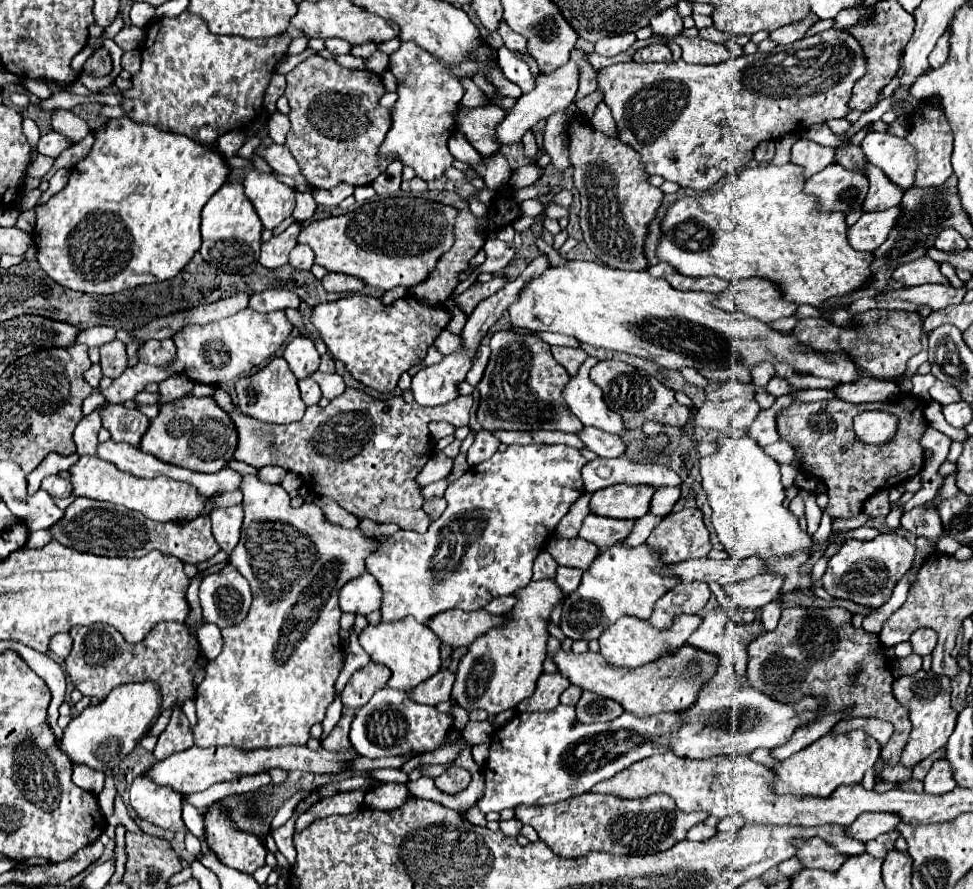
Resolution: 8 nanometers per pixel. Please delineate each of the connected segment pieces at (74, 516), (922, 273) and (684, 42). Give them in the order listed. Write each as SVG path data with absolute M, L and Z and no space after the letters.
M73 501L65 509L65 517L49 529L53 539L73 547L77 551L105 555L105 557L143 557L157 549L165 555L173 555L183 563L197 565L219 553L219 545L211 533L209 517L197 517L191 525L159 525L131 513L131 509L119 509L119 505L103 505L103 501Z
M921 257L921 259L915 259L911 263L899 265L899 269L893 271L893 279L905 283L907 287L923 285L923 283L943 283L943 281L947 281L941 275L939 265L931 257Z
M675 37L673 39L681 49L683 49L683 61L685 63L699 63L699 65L711 65L711 63L721 63L731 59L731 51L725 45L717 45L711 41L705 41L701 37Z

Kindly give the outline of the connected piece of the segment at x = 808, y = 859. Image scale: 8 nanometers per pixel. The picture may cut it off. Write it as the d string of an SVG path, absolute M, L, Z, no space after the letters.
M817 837L809 841L797 841L797 849L797 857L807 869L825 869L835 873L847 861L847 855L839 853L831 843Z

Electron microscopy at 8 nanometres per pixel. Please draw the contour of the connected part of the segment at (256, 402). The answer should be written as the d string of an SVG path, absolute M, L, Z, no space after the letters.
M275 357L267 367L263 367L261 371L257 371L251 377L241 377L235 383L235 391L237 391L237 407L241 413L251 415L255 419L267 421L267 423L293 423L299 421L305 413L305 403L299 397L299 389L297 389L297 379L291 373L287 361L283 361L283 357Z

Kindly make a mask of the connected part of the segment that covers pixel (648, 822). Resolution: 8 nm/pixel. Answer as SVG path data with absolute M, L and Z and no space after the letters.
M583 793L551 805L519 805L515 809L515 817L521 823L531 825L537 831L539 839L545 841L561 857L581 857L591 849L609 851L615 855L659 853L683 841L687 831L693 825L703 823L709 815L685 811L681 813L675 801L671 801L671 797L667 797L665 793L641 799L619 799L613 795Z

